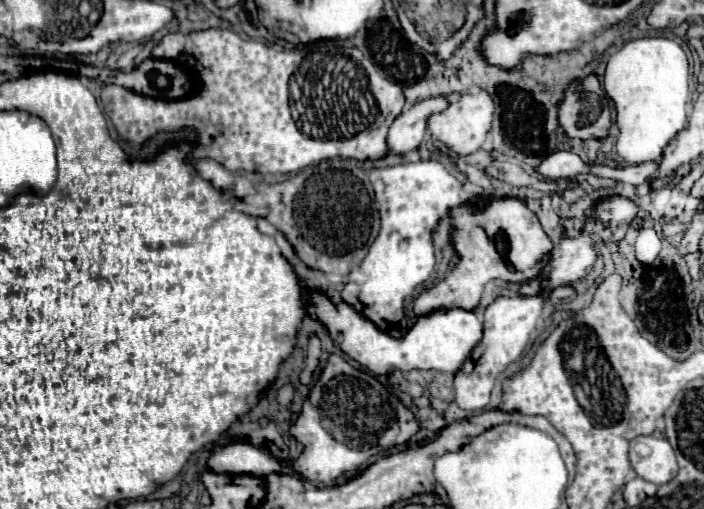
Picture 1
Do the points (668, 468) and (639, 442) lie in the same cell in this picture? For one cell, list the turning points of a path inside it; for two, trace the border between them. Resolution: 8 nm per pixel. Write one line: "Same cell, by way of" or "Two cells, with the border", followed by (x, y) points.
Same cell, by way of (655, 444)

